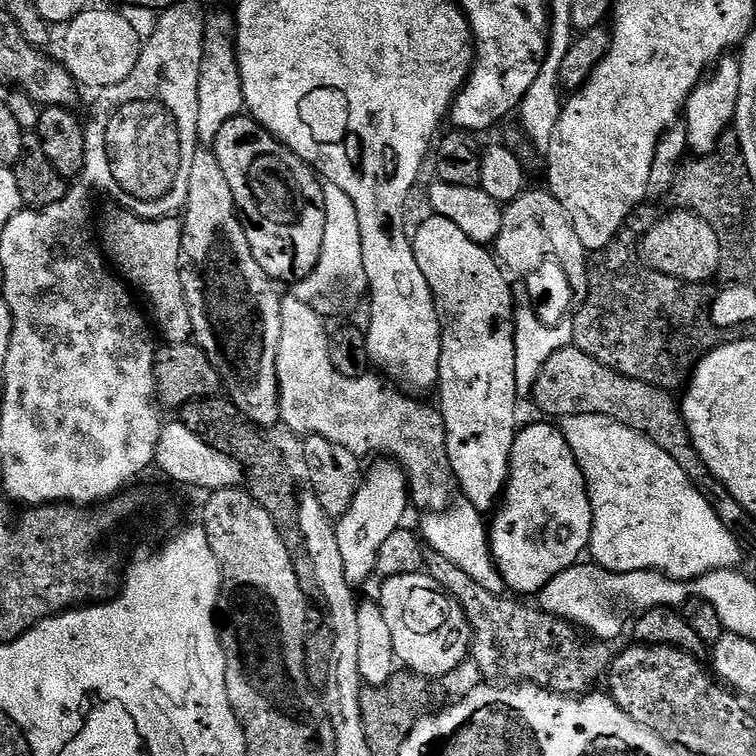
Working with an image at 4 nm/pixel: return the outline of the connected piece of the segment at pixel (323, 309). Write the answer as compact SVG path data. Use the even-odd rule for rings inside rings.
M324 184L326 198L326 238L322 238L322 254L318 258L318 266L307 278L295 285L294 295L304 303L308 303L320 316L330 318L336 316L356 296L356 280L364 280L362 266L362 230L358 222L358 210L354 210L354 202L350 202L350 194L346 190L338 190L338 186Z

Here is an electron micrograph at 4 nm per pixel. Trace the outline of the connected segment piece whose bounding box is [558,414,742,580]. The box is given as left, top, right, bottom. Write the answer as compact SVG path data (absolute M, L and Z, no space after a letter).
M574 414L573 416L563 417L558 424L561 434L566 438L570 450L574 450L574 458L582 470L582 474L588 483L588 497L592 503L592 542L590 545L590 556L601 568L611 572L634 572L644 570L646 572L661 572L663 576L669 576L672 580L696 580L700 576L705 576L707 572L718 572L722 568L735 569L736 564L742 557L742 549L739 542L730 534L730 530L720 527L718 514L714 514L708 499L702 495L697 488L692 485L690 478L686 478L686 470L662 450L650 438L638 434L638 430L630 430L630 426L622 426L622 422L614 422L614 418L606 418L598 414Z

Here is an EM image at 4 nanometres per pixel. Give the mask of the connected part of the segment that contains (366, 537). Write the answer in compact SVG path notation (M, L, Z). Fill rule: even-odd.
M376 462L372 469L363 473L360 489L344 516L339 517L336 524L336 537L338 538L338 547L342 549L342 566L346 570L346 578L353 586L361 586L368 579L373 579L376 570L376 551L405 523L404 515L410 509L410 497L408 494L408 475L403 468L395 462Z

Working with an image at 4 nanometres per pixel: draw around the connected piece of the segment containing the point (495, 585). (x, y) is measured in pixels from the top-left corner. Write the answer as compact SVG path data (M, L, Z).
M460 498L446 511L429 512L423 519L418 532L431 551L442 554L442 558L450 558L454 566L466 570L466 574L470 574L470 578L474 578L478 586L490 590L490 594L505 595L504 579L492 558L490 528L486 523L485 513L479 512L469 500Z

